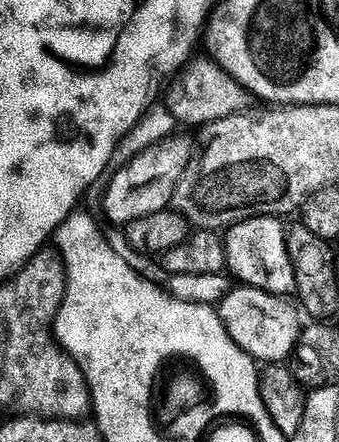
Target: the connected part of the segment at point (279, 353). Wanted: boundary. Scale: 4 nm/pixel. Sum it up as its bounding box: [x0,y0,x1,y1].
[218,285,302,365]

